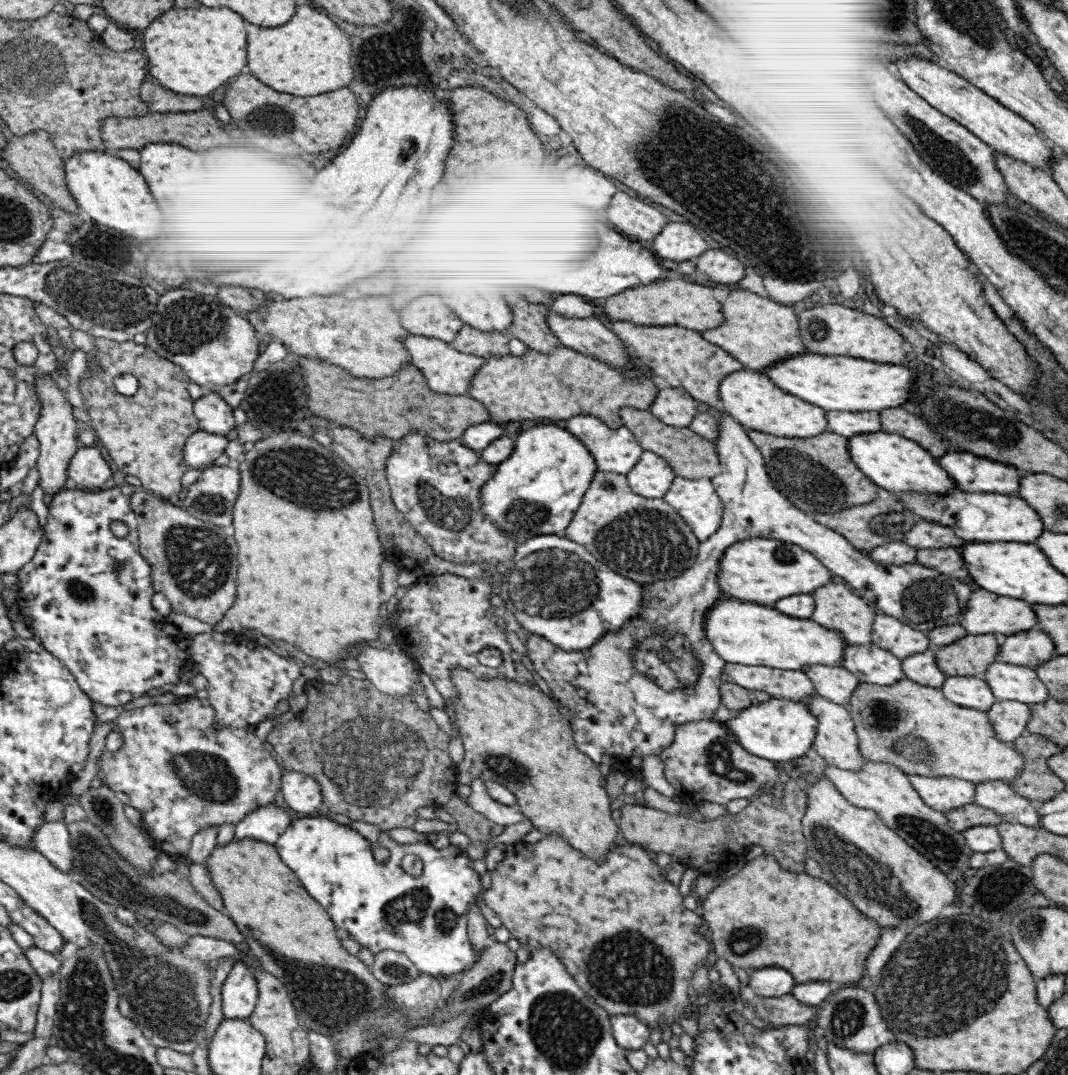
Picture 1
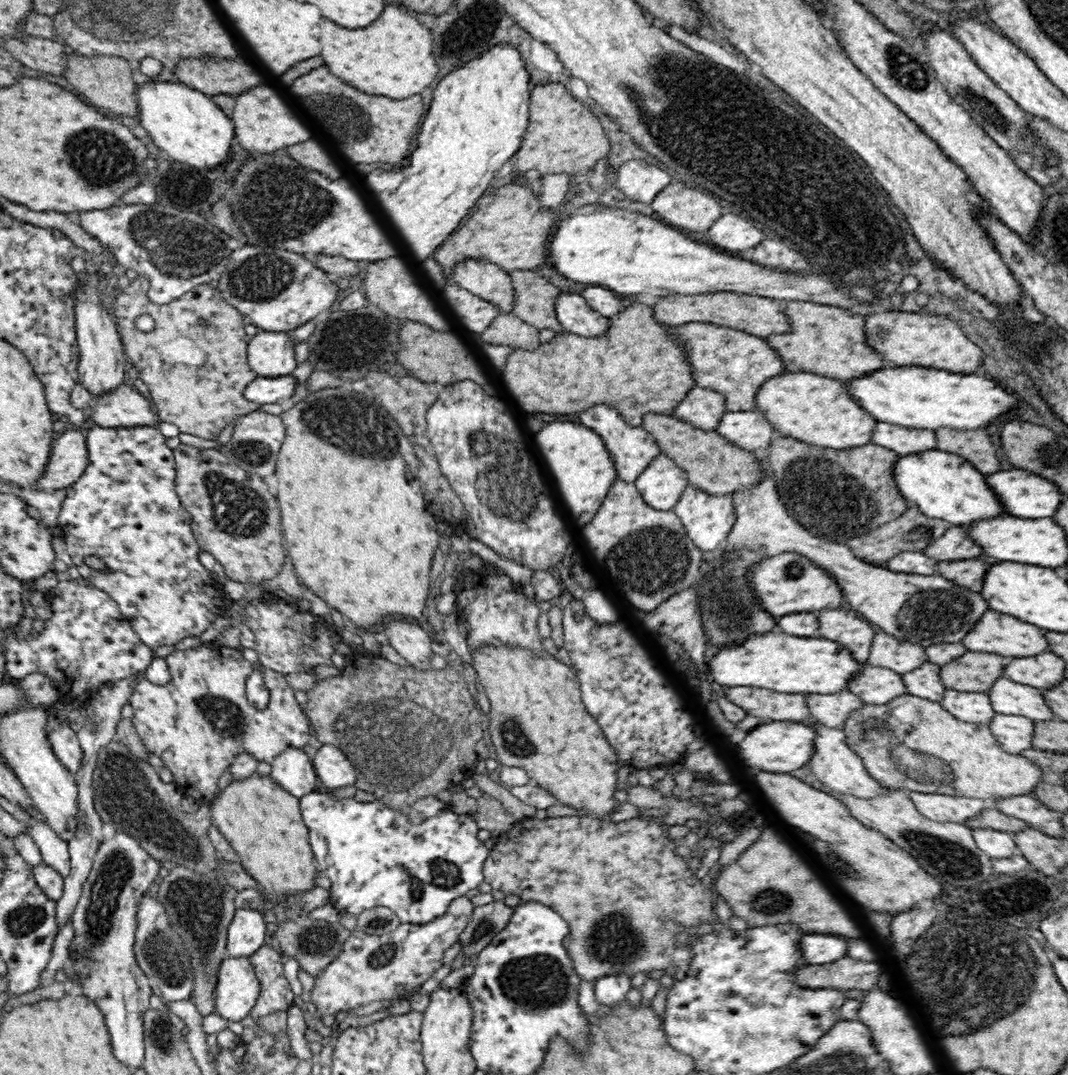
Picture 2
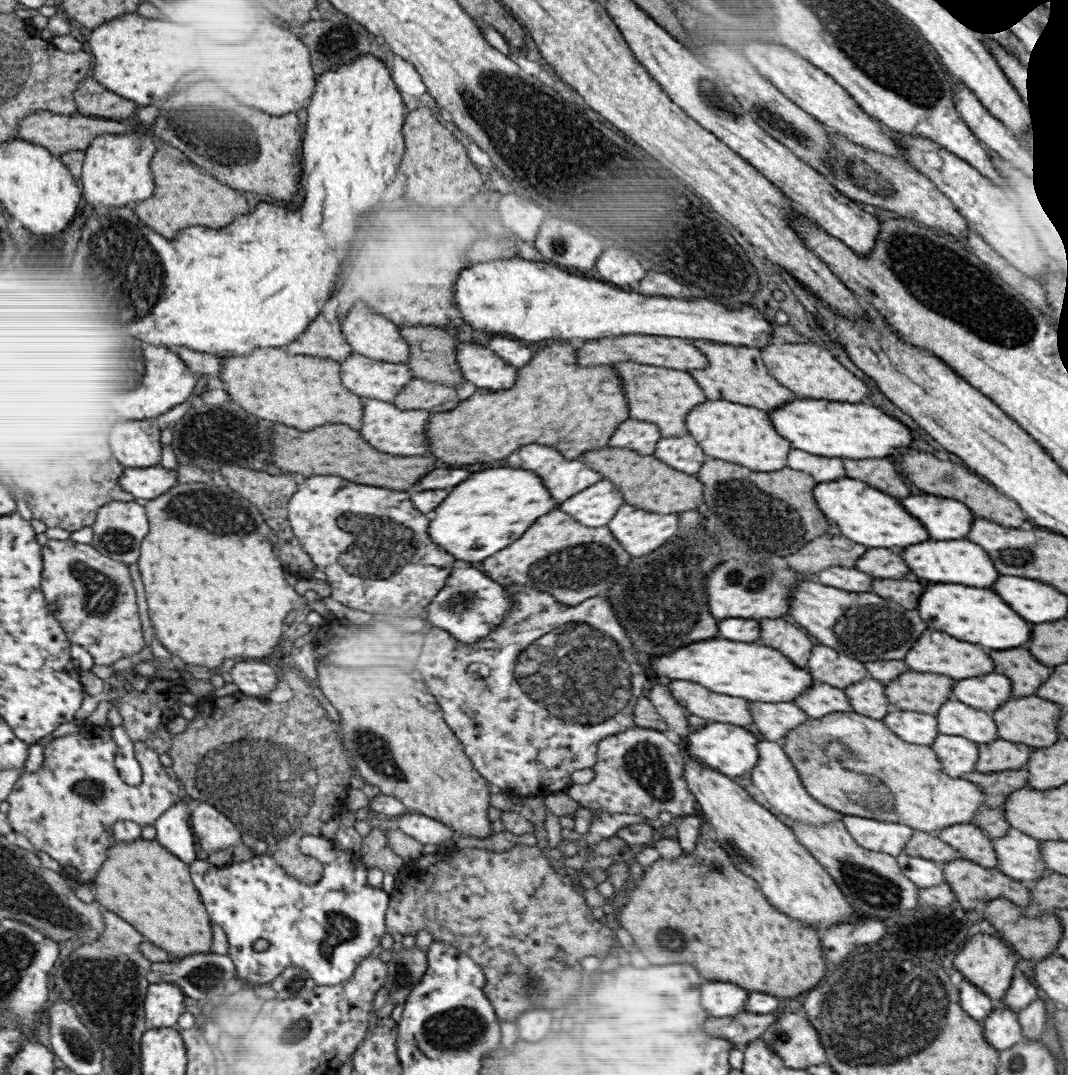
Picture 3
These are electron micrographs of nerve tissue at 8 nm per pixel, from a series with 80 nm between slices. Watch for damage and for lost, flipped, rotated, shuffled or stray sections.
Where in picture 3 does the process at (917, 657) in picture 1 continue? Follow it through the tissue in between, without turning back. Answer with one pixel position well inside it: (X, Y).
(867, 699)

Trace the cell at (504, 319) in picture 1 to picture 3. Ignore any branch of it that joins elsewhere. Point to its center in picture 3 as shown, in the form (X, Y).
(368, 334)

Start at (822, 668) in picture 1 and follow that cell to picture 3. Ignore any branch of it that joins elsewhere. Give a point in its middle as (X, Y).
(771, 719)

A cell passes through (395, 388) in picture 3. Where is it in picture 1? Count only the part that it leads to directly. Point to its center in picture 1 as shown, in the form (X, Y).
(428, 316)

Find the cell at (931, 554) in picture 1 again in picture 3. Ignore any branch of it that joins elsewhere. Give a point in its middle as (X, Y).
(905, 593)

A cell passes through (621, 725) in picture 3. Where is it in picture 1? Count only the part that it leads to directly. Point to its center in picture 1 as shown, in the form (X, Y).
(630, 691)

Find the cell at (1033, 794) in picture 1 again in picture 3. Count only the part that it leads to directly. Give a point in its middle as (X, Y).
(996, 787)

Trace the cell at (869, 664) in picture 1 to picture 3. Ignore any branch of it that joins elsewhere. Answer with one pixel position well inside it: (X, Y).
(822, 699)

